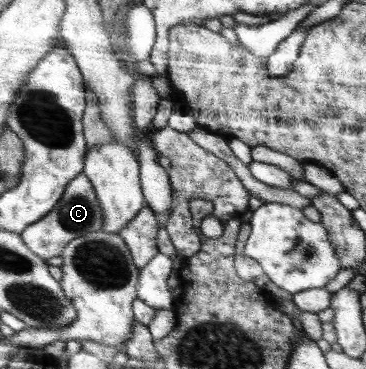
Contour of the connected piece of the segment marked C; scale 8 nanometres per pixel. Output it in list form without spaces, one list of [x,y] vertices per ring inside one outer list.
[[[81,173],[67,183],[57,205],[50,209],[49,213],[42,217],[39,222],[32,223],[22,235],[29,244],[30,250],[41,256],[41,259],[47,260],[60,256],[69,242],[80,238],[82,235],[99,231],[102,223],[104,223],[104,213],[95,187],[92,180]]]

